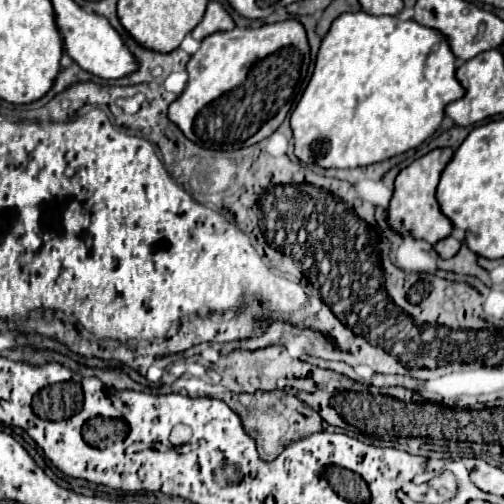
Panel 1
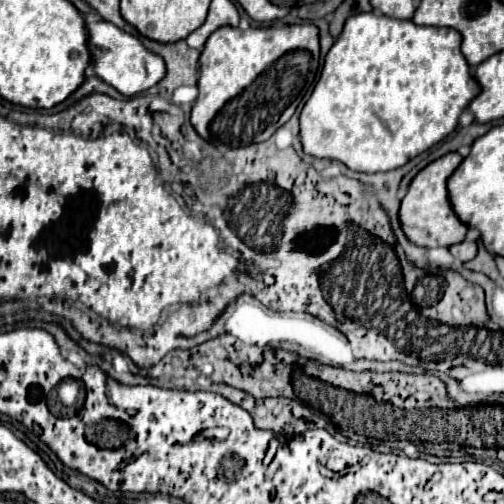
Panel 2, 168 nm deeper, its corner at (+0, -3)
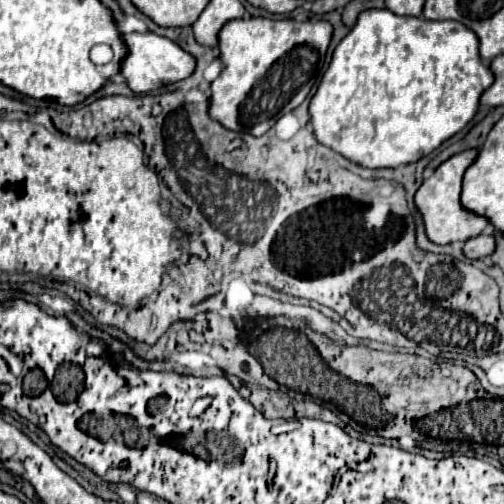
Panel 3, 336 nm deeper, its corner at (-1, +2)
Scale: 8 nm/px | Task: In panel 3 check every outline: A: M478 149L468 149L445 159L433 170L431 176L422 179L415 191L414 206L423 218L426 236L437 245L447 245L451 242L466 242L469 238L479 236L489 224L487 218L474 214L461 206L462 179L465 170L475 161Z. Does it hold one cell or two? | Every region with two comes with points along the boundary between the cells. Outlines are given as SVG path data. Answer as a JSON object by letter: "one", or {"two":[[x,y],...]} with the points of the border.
{"A":"one"}

